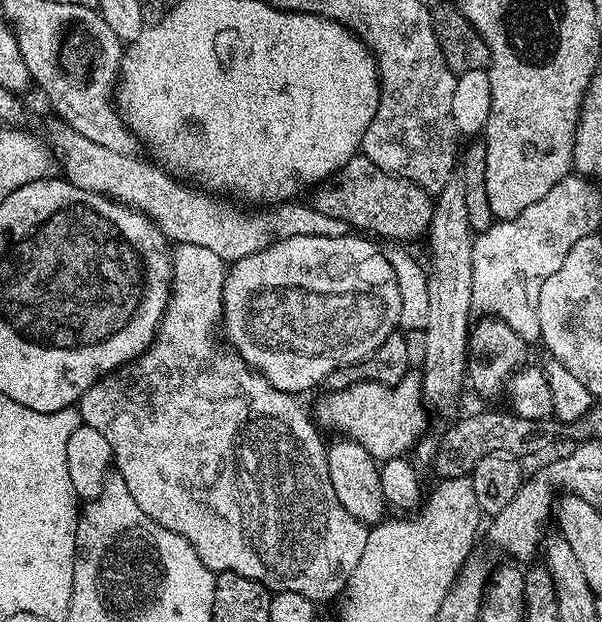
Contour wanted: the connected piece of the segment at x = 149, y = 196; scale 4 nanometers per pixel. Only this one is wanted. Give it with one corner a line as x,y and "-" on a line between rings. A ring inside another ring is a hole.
64,126
62,130
59,135
59,153
63,157
62,174
68,183
105,195
116,203
138,211
140,215
151,219
155,228
172,244
202,245
217,253
224,264
233,264
258,252
245,237
249,231
249,213
239,212
235,207
227,208
215,200
218,198
186,185
146,158
134,159
127,155
126,150
114,151
105,145
97,145
97,141
81,137
81,133
71,127

